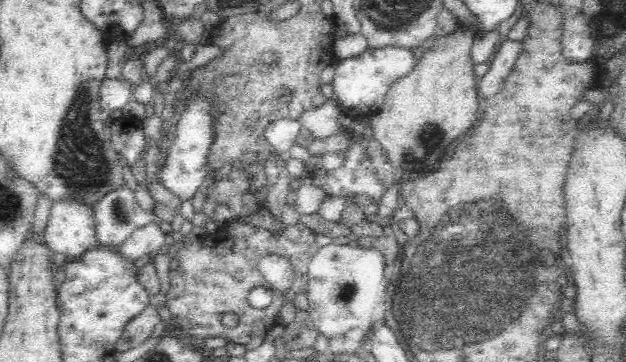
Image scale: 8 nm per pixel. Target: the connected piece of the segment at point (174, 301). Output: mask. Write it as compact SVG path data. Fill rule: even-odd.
M234 165L223 170L212 186L203 190L205 199L218 204L226 203L234 215L232 221L226 222L212 235L207 235L190 245L182 245L170 259L170 289L167 292L167 304L174 321L175 329L190 339L201 344L206 337L223 337L228 342L241 343L246 345L251 339L263 334L269 335L278 329L278 318L280 309L287 303L292 302L301 290L306 290L308 283L308 264L311 257L321 248L314 240L314 230L306 227L303 222L297 225L287 225L280 233L270 233L262 227L255 227L250 224L250 213L244 205L244 193L252 193L255 187L248 184L246 167ZM268 254L284 256L292 265L294 270L294 281L290 289L278 291L274 289L258 269L258 262L261 257ZM256 287L270 289L272 294L271 304L266 308L254 308L248 303L248 295ZM224 313L232 313L238 316L238 323L234 327L226 327L222 323Z

